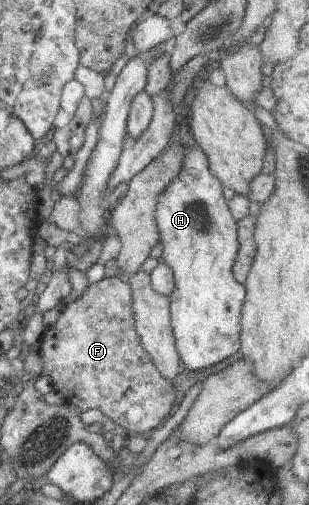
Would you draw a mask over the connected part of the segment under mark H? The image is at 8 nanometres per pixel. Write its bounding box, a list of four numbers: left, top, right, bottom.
[155,144,244,370]

